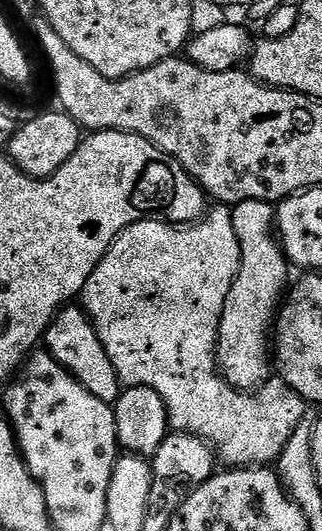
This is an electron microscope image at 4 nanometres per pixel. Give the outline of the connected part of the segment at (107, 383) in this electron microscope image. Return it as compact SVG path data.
M67 305L58 312L44 336L45 350L57 363L64 365L92 397L100 397L100 401L114 404L121 397L124 385L118 380L112 361L108 361L108 353L104 353L104 345L100 345L100 337L96 333L85 310L78 305Z

